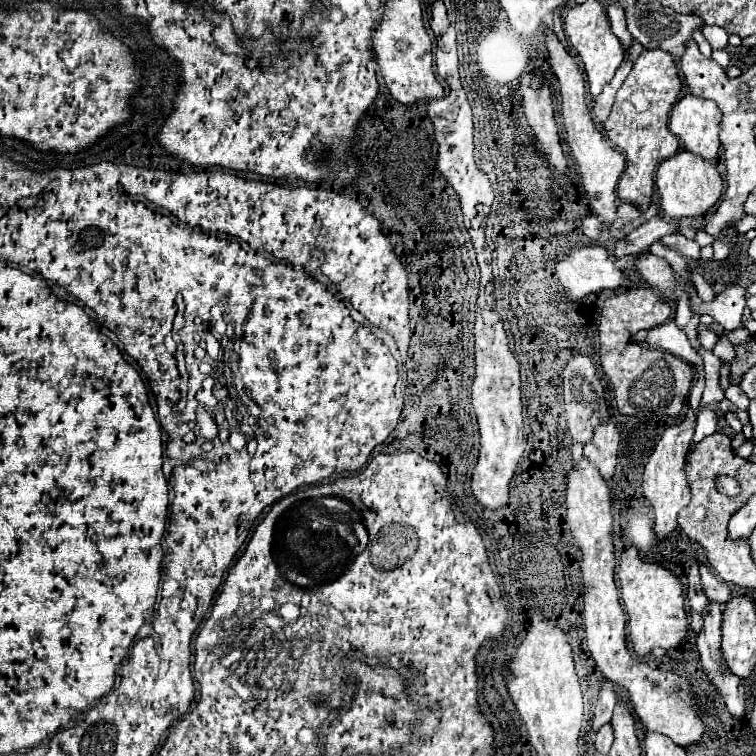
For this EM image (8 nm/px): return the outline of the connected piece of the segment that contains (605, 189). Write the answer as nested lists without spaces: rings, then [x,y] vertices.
[[[549,29],[545,31],[545,41],[547,41],[547,49],[549,49],[549,59],[553,61],[551,65],[555,67],[553,73],[557,73],[557,79],[561,83],[561,97],[563,97],[561,115],[563,115],[563,125],[565,125],[565,133],[567,133],[567,143],[571,147],[571,155],[575,157],[575,161],[579,165],[579,173],[583,177],[583,187],[587,191],[591,209],[601,217],[601,221],[611,225],[617,219],[617,181],[619,181],[621,173],[625,171],[625,157],[621,157],[621,153],[611,147],[607,137],[595,125],[591,111],[587,107],[587,99],[585,99],[583,73],[579,71],[575,57],[565,51],[565,47],[559,43],[559,39]]]

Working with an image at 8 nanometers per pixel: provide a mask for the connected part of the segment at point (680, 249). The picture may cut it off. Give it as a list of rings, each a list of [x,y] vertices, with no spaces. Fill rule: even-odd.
[[[673,233],[673,235],[663,237],[661,243],[673,247],[677,253],[681,253],[681,255],[685,255],[689,259],[699,259],[699,245],[697,245],[697,241],[687,239],[687,237],[679,235],[679,233]]]

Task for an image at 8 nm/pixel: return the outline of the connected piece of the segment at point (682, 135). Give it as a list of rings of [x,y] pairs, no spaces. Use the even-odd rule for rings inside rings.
[[[687,93],[671,111],[669,131],[681,139],[683,147],[701,155],[705,161],[711,161],[717,157],[721,147],[721,117],[723,115],[713,101]]]

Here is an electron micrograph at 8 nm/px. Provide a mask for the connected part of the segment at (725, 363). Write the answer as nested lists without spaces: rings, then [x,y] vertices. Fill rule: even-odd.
[[[719,337],[715,347],[713,347],[713,353],[721,359],[721,377],[719,377],[719,385],[721,389],[727,389],[731,385],[731,379],[729,379],[729,365],[731,361],[735,359],[735,345],[727,339],[727,337]]]

